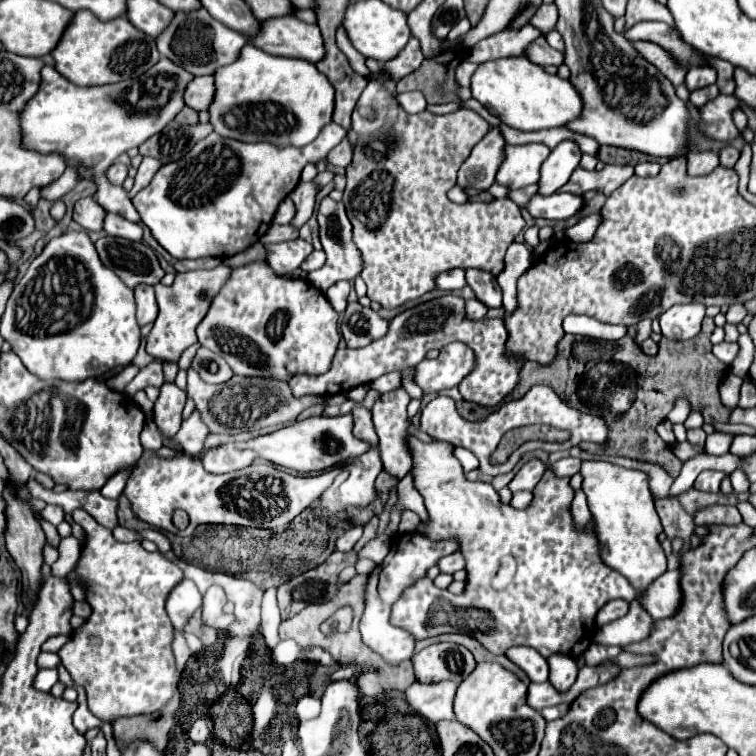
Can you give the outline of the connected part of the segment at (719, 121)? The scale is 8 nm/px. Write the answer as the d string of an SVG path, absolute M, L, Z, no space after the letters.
M719 95L717 99L709 101L699 109L703 133L709 139L717 141L731 141L739 137L739 131L733 123L733 111L739 109L741 103L735 95Z

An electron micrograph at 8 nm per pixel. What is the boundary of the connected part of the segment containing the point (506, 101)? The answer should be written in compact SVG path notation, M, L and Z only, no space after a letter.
M525 55L481 63L471 77L471 93L473 99L491 111L491 115L499 117L505 125L519 131L563 127L571 119L579 117L583 109L583 101L571 81L545 73L543 67L531 63Z

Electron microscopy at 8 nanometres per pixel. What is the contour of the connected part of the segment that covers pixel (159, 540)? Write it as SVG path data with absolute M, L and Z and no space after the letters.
M147 529L147 531L141 531L141 535L143 535L145 539L149 539L149 541L153 541L153 543L159 547L159 551L161 551L161 553L167 553L167 551L171 549L171 543L169 543L169 539L167 539L163 533L159 533L159 531Z

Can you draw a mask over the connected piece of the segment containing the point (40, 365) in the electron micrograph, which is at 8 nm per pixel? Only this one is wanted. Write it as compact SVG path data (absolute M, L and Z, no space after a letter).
M67 231L51 239L43 253L31 261L7 301L1 319L1 335L11 343L13 351L33 375L63 381L85 381L87 377L101 377L115 367L125 367L133 361L141 345L133 289L127 289L117 275L99 261L87 231Z

